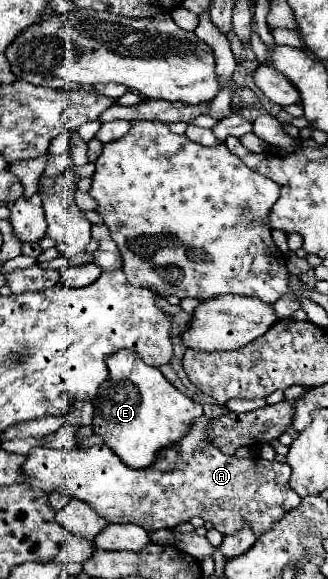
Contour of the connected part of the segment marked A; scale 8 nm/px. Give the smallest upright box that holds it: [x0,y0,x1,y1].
[24,415,302,537]

